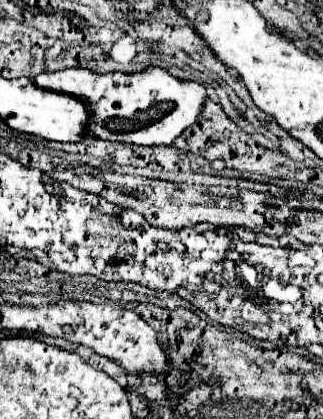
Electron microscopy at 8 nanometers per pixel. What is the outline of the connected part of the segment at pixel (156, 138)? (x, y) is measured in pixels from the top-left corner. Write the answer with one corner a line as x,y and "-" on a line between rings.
72,67
54,73
40,73
34,79
36,87
76,95
92,109
88,135
110,143
130,145
170,145
186,127
190,127
204,105
206,91
200,83
180,81
160,67
148,67
144,73
92,73

